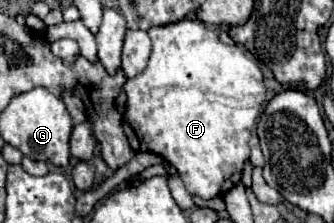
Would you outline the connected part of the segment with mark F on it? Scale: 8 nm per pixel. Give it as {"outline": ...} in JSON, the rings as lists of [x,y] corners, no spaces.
{"outline":[[[183,19],[183,21],[177,21],[177,23],[153,27],[153,29],[149,29],[149,37],[153,41],[153,53],[151,53],[151,59],[149,59],[145,71],[141,75],[137,75],[135,79],[127,79],[127,83],[123,87],[123,91],[127,93],[127,111],[123,115],[123,129],[125,129],[125,135],[129,139],[129,145],[131,145],[133,151],[141,149],[141,151],[157,153],[165,161],[173,163],[179,171],[181,181],[185,183],[185,189],[191,195],[197,195],[201,199],[213,199],[213,197],[225,195],[229,189],[233,189],[241,181],[243,165],[249,159],[249,145],[247,143],[249,143],[251,131],[257,125],[257,117],[259,117],[259,113],[263,111],[263,105],[265,105],[265,83],[263,83],[263,73],[261,73],[258,60],[241,44],[225,45],[225,43],[221,43],[219,37],[217,37],[217,31],[205,27],[197,19],[195,21]]]}

